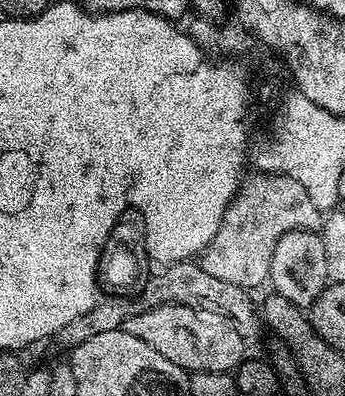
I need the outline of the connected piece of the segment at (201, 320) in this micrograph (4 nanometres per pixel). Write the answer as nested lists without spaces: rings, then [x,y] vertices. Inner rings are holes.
[[[160,305],[144,313],[135,313],[124,328],[127,333],[136,335],[136,339],[144,339],[148,347],[160,351],[164,359],[172,359],[172,363],[187,371],[230,373],[237,370],[240,364],[239,358],[222,353],[222,349],[230,345],[231,326],[217,316],[207,315],[187,305]]]

